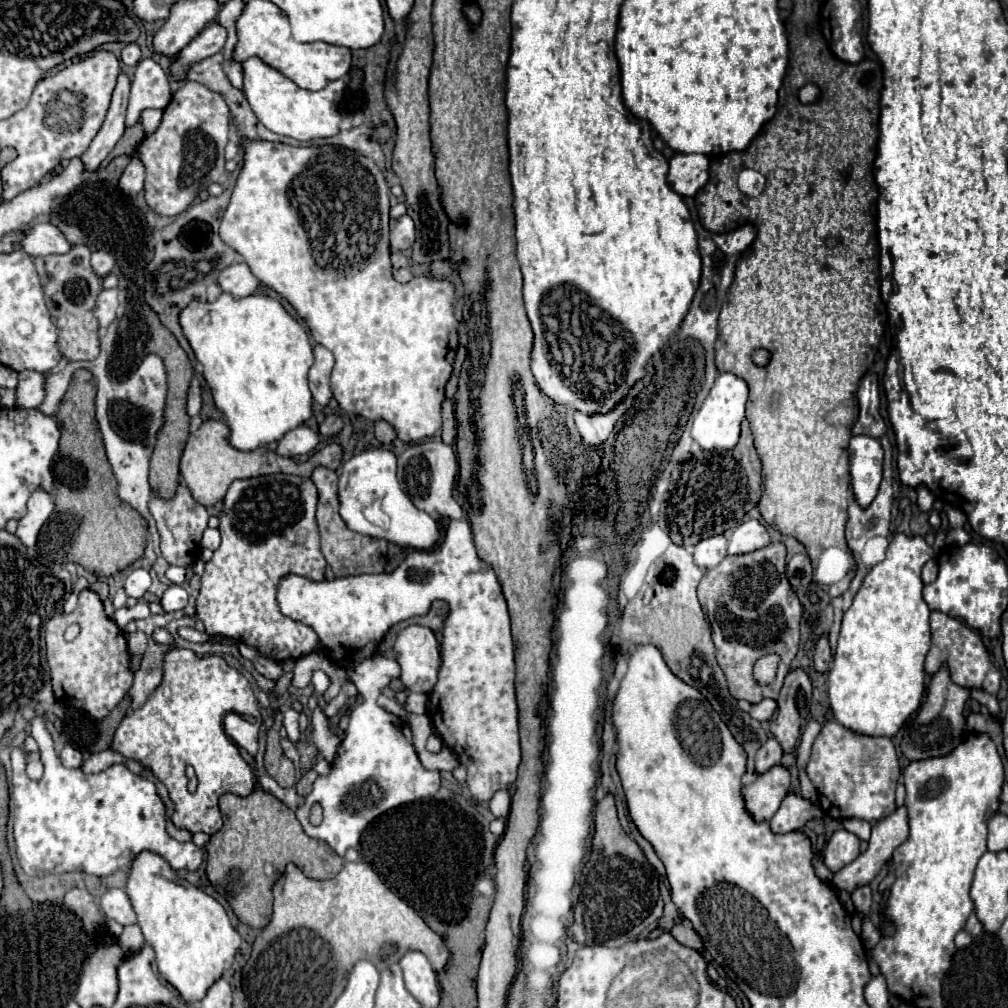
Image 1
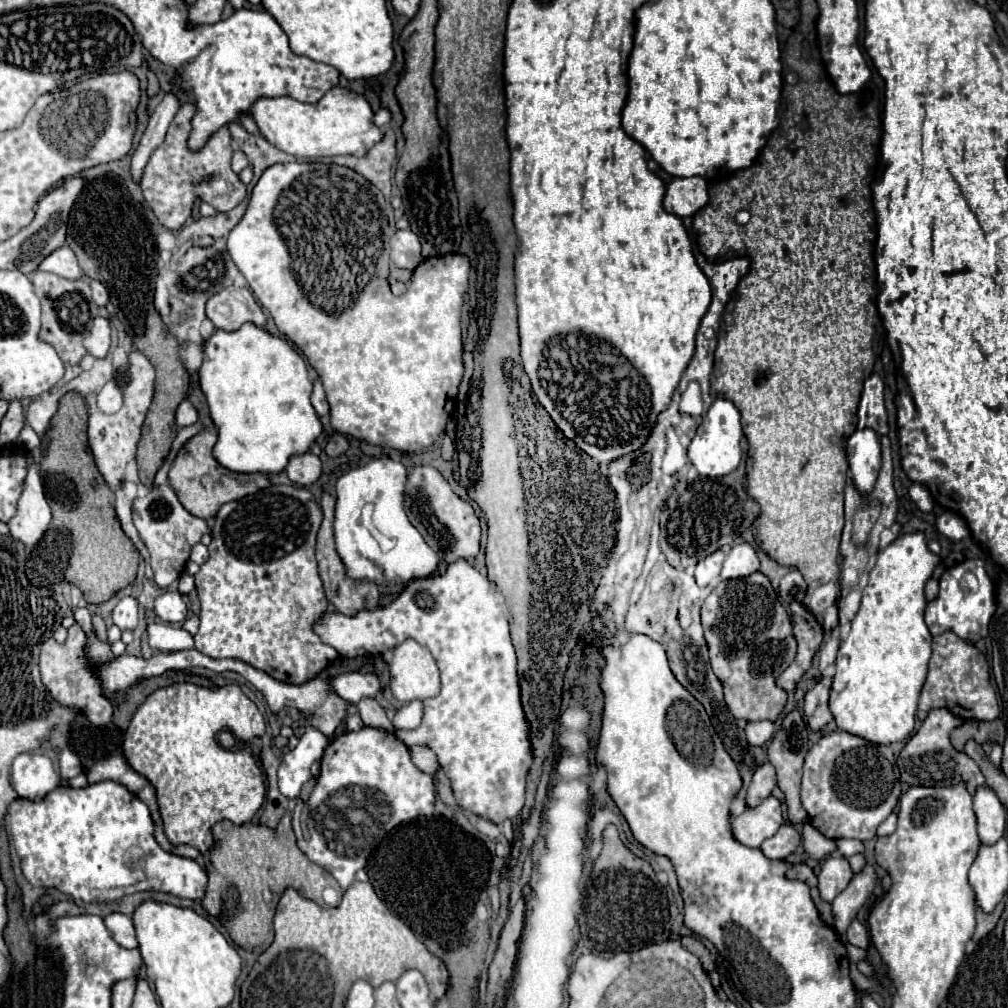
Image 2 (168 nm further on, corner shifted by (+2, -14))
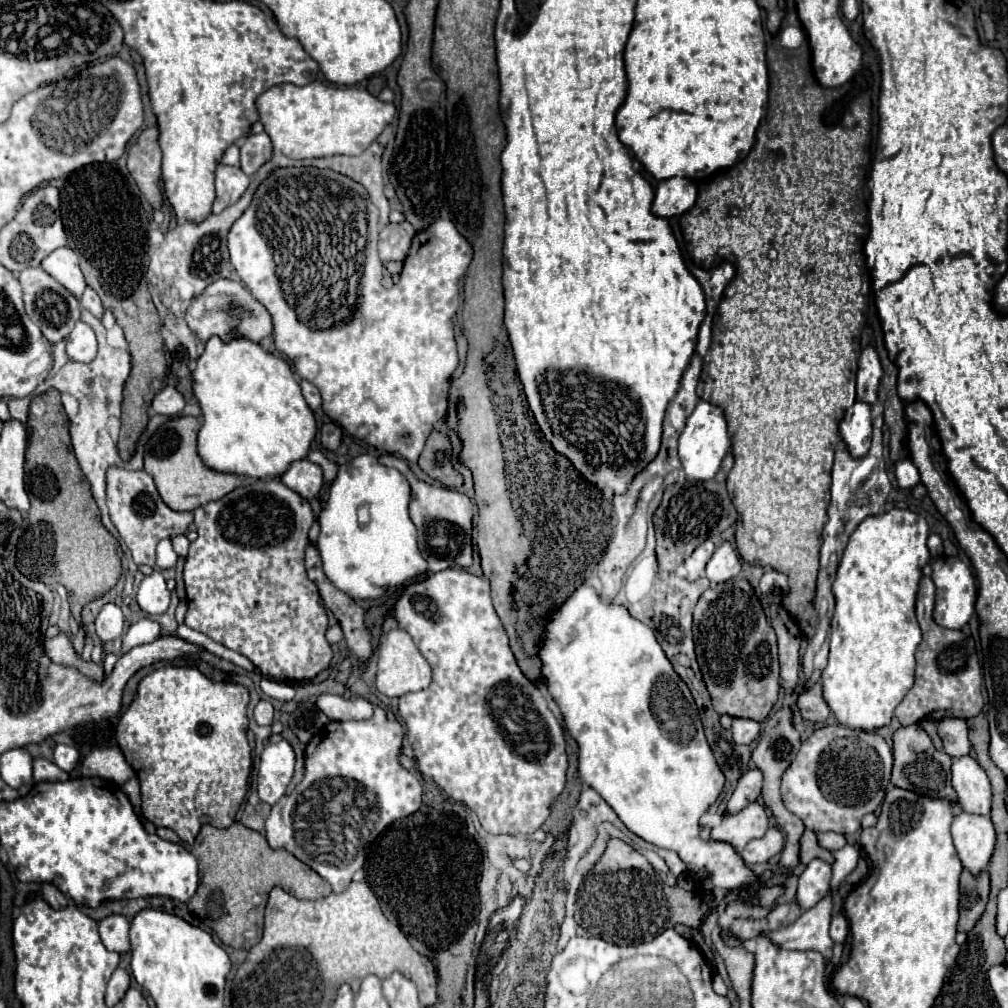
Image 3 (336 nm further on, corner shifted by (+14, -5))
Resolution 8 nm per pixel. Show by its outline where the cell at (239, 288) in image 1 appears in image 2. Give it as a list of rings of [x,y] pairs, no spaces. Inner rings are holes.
[[[228,286],[214,294],[206,304],[206,316],[222,330],[238,330],[244,322],[254,322],[258,326],[264,326],[266,322],[252,292],[236,286]]]

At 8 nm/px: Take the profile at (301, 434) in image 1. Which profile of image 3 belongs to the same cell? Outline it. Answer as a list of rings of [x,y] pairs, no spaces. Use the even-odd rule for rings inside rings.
[[[302,459],[290,465],[290,469],[280,477],[280,481],[292,491],[296,491],[302,499],[310,501],[316,499],[322,491],[322,469],[308,459]]]

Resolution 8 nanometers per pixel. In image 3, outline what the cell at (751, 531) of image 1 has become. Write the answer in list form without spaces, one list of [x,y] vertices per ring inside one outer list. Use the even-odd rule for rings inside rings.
[[[726,541],[714,551],[712,559],[708,561],[706,577],[710,583],[724,583],[724,581],[736,577],[740,573],[740,567],[742,567],[740,555],[736,553],[734,545]]]

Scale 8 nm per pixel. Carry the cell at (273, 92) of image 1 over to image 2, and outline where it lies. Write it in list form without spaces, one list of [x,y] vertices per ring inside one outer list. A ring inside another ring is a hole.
[[[332,88],[316,104],[302,104],[290,96],[282,98],[256,98],[250,116],[258,124],[260,134],[286,154],[302,158],[354,154],[362,156],[374,142],[382,138],[378,126],[372,124],[372,108],[364,96],[348,88]]]

